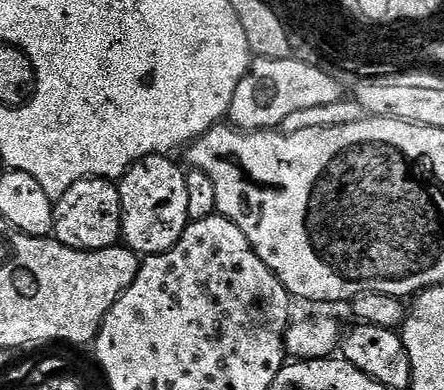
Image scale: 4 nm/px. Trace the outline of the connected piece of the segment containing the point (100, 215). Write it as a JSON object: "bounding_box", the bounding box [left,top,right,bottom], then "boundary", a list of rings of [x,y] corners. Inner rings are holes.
{"bounding_box":[53,178,123,250],"boundary":[[[92,178],[73,182],[65,194],[54,201],[53,236],[73,250],[105,250],[120,243],[123,227],[121,226],[121,194],[118,183],[102,178]]]}

